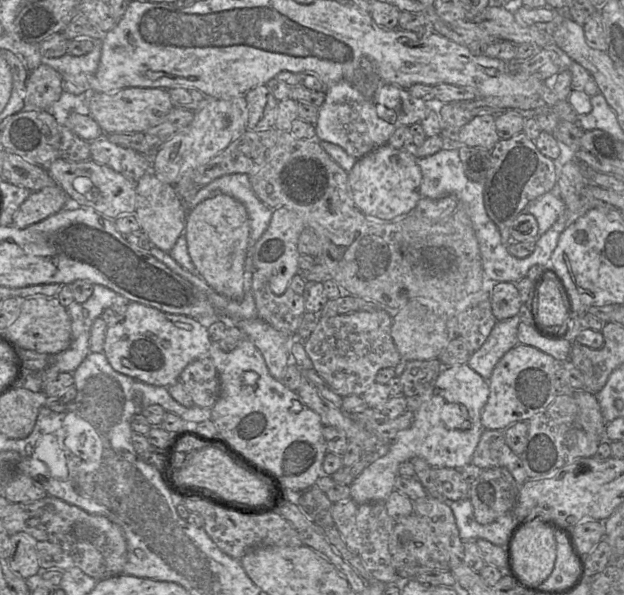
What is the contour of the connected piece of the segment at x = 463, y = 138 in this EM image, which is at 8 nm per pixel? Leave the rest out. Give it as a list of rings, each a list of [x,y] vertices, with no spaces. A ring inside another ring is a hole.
[[[480,114],[464,125],[459,131],[459,140],[463,145],[469,147],[481,147],[492,150],[500,140],[495,116],[492,114]]]

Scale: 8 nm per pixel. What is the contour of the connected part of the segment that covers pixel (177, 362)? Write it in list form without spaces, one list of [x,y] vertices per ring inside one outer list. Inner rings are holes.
[[[131,302],[125,313],[117,314],[115,323],[107,326],[103,353],[111,367],[118,373],[154,386],[168,387],[176,383],[187,365],[208,355],[212,344],[206,325],[198,320],[185,315],[165,313],[138,302]]]

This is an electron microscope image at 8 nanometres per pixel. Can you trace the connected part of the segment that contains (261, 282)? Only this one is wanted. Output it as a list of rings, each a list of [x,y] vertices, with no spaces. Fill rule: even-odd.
[[[259,270],[252,272],[252,293],[258,317],[281,333],[297,333],[306,312],[304,289],[306,280],[296,274],[285,293],[276,295],[270,288],[268,278]]]

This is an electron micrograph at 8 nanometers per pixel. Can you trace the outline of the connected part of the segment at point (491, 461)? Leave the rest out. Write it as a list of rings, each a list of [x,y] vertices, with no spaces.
[[[487,430],[481,434],[471,464],[482,470],[503,467],[509,471],[522,466],[522,460],[505,442],[504,430]]]

